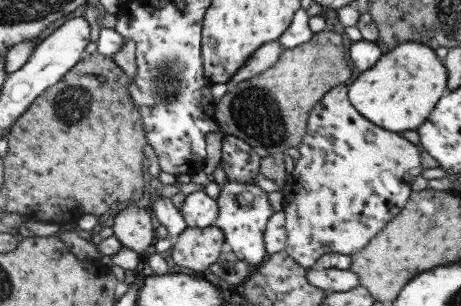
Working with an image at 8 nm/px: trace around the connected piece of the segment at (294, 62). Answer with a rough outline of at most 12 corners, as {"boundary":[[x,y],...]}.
{"boundary":[[315,33],[220,90],[221,132],[263,158],[299,148],[313,106],[351,78]]}

